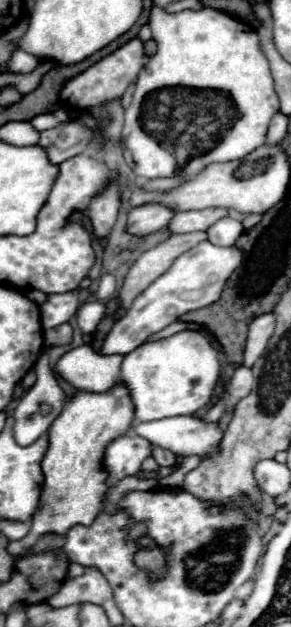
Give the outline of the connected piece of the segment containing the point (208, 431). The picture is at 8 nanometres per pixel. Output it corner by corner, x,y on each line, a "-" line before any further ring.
174,416
148,422
136,422
134,432
156,446
172,450
180,456
200,454
202,458
212,456
222,442
224,432
218,422
208,424
194,416

